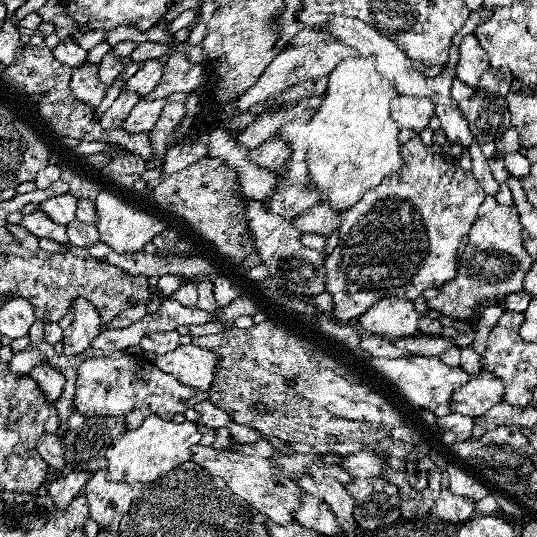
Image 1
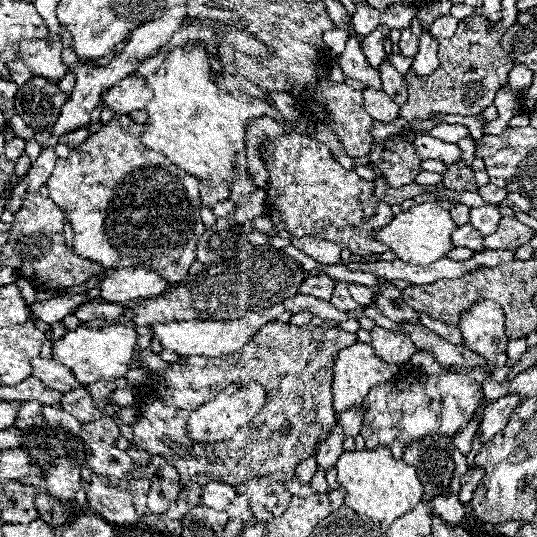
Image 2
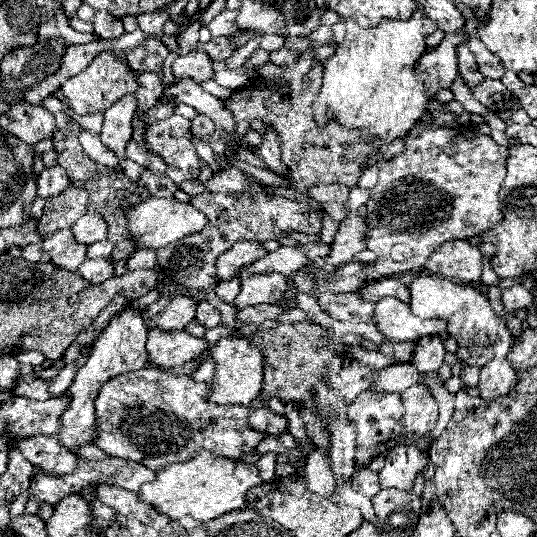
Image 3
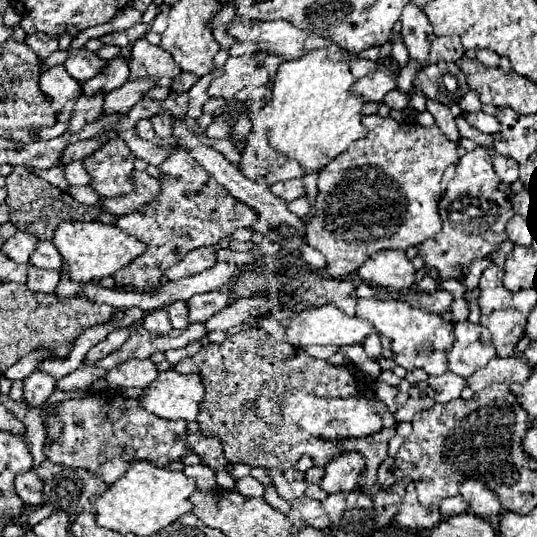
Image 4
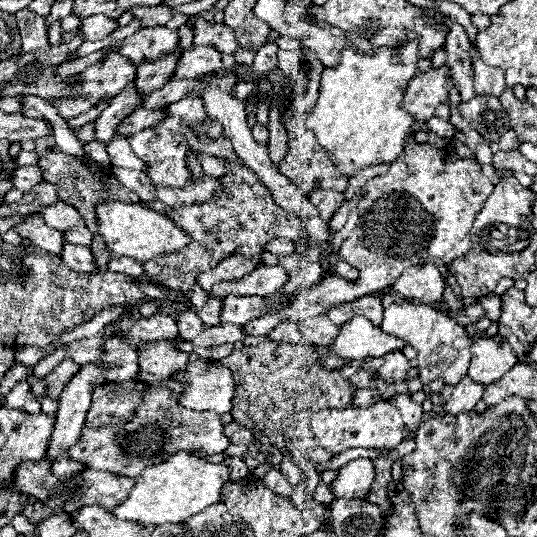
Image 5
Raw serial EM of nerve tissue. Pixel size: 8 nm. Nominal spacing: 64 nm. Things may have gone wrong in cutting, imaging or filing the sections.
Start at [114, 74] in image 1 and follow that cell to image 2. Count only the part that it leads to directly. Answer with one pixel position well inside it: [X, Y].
[408, 46]

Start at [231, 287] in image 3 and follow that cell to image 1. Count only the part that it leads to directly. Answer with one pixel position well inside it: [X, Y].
[205, 288]

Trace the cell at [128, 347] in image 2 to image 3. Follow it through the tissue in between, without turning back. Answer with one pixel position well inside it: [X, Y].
[481, 336]

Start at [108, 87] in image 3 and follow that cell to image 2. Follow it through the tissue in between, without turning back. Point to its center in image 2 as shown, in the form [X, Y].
[427, 59]

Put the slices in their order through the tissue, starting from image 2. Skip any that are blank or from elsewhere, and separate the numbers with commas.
2, 1, 4, 5, 3

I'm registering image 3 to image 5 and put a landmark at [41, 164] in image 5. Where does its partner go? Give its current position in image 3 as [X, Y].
[66, 172]

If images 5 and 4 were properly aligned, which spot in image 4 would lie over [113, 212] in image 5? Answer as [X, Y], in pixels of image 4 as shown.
[80, 232]

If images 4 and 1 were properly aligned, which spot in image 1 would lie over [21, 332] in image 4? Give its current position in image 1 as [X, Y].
[68, 287]

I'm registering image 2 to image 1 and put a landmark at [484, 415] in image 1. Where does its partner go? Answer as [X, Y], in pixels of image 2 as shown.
[45, 387]

